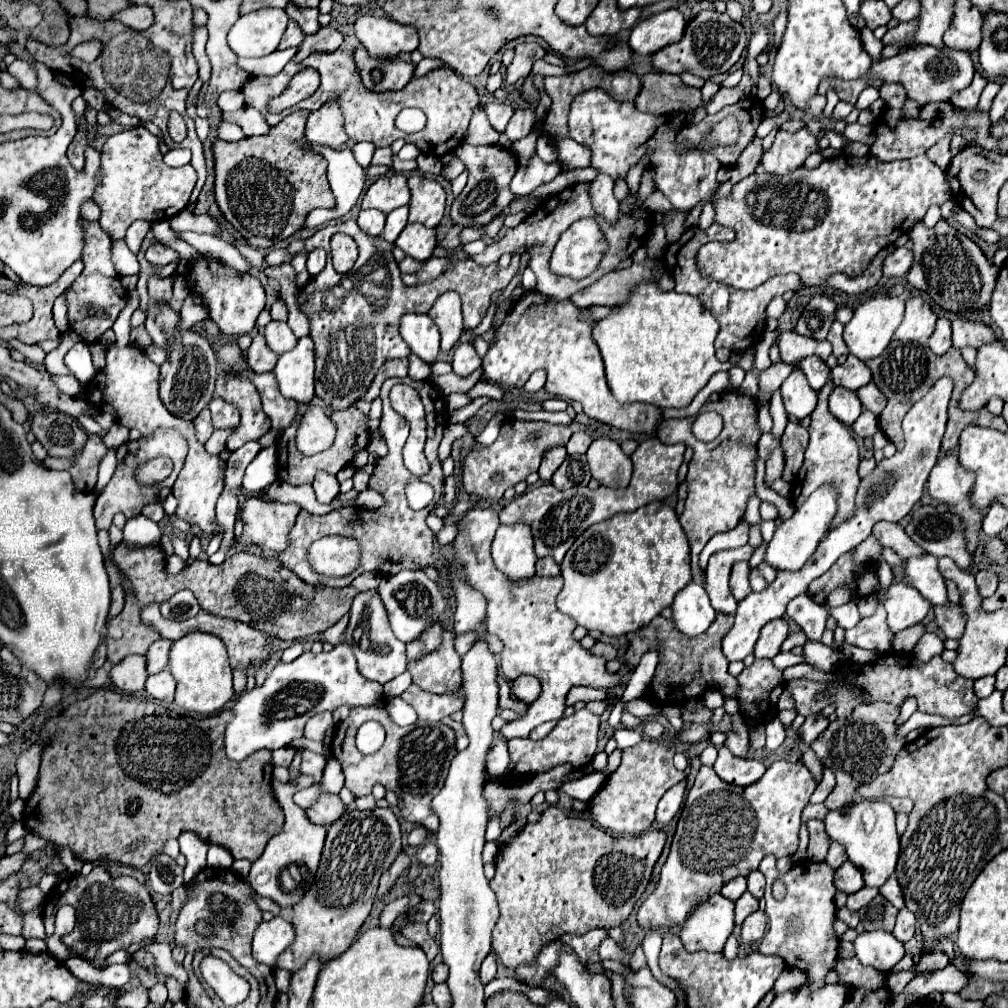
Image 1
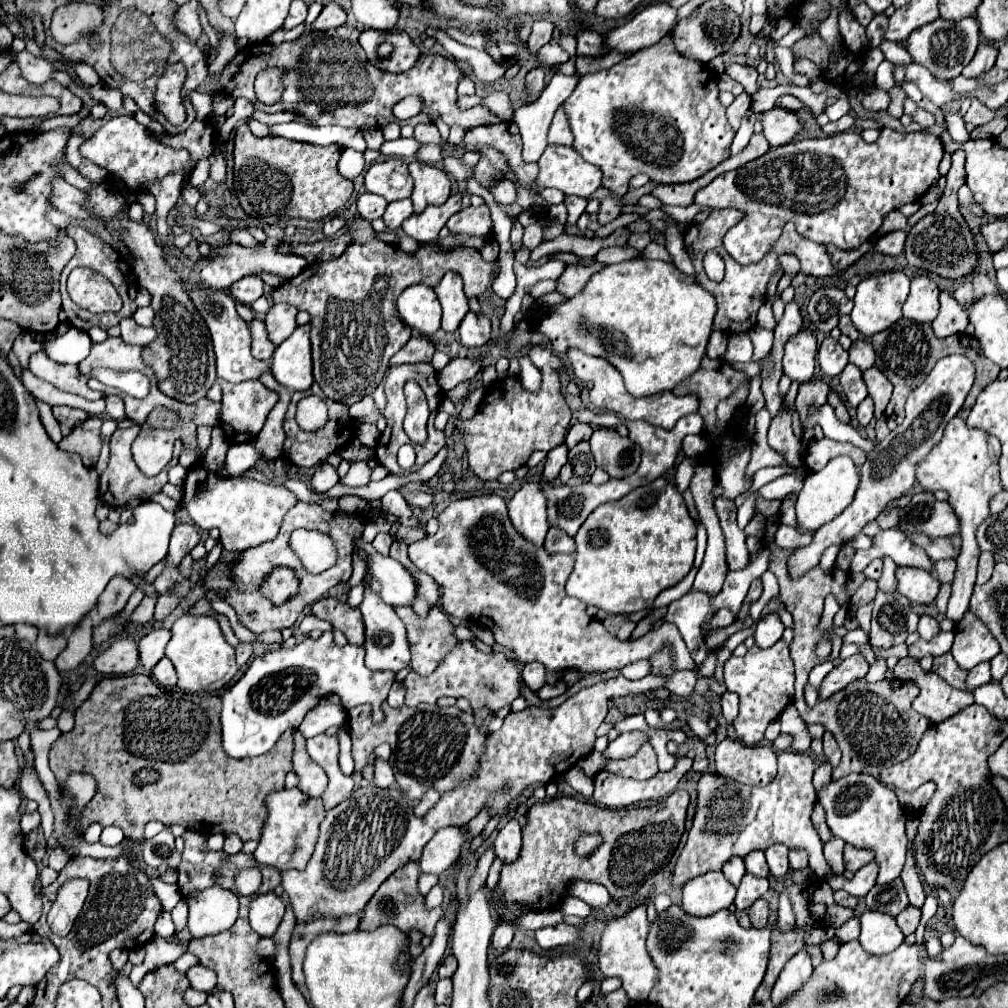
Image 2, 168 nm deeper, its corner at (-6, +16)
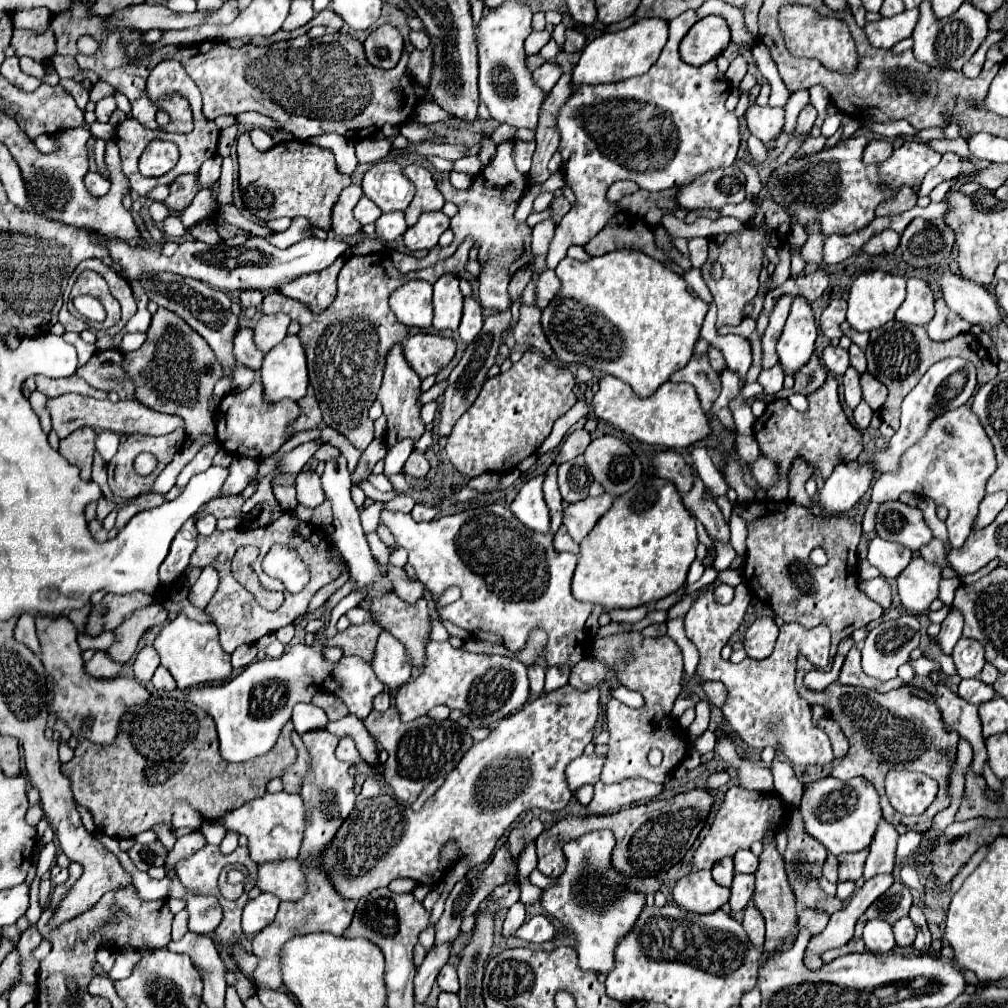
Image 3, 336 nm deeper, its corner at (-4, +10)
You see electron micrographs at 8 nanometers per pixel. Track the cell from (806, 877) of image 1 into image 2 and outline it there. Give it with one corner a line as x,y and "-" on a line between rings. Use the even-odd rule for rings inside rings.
774,844
766,850
766,858
768,858
768,866
770,872
778,878
784,876
784,872
788,872
788,848
784,844

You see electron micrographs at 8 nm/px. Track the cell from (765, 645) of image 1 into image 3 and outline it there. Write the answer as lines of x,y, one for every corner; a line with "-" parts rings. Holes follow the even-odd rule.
770,616
756,618
754,624
746,632
744,650
754,660
768,658
774,650
776,638
778,638
778,626
776,626
774,618
770,618

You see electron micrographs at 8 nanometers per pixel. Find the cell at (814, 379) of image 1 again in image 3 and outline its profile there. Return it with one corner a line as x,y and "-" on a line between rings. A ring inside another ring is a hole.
828,346
828,348
824,348
822,364
828,370
828,374
840,378
846,372
846,368
850,366
848,364
848,350
842,350
840,346

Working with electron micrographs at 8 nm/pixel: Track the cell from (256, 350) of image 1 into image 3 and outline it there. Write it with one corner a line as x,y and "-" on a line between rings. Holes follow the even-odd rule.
240,328
238,334
236,334
236,346
234,346
234,354
236,354
236,360
252,370
260,370
262,366
262,358
264,358
264,352
260,352
256,346
254,346
254,332
250,328

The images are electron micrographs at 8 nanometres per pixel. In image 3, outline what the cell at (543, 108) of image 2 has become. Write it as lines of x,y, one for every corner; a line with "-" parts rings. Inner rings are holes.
642,18
626,30
608,32
594,38
584,50
574,66
570,90
578,90
584,84
604,84
604,82
618,82
622,78
640,76
650,70
650,66
658,60
660,50
668,40
668,22
662,18

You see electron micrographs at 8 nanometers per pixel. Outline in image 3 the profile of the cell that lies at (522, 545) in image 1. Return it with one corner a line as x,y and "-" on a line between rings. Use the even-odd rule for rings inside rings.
544,476
530,478
516,494
514,502
510,504
510,510
526,528
540,534
548,534
550,516
548,516
548,508
542,496
542,482
544,482

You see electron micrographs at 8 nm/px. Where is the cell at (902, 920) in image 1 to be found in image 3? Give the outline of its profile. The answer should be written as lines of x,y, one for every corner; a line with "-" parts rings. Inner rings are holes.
908,916
900,918
894,924
894,938
896,938
898,946
910,946
914,942
914,936
916,936
916,926
912,924
912,920

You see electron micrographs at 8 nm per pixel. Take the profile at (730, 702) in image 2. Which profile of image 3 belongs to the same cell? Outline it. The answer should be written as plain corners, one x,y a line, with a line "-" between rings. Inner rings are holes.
704,682
704,692
706,696
710,698
710,704
716,706
716,708
722,708
724,702
726,702
726,696
728,696
728,690
720,684
720,682

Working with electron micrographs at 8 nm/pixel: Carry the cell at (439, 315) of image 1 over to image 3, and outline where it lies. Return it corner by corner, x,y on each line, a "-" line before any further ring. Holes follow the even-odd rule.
444,274
434,284
434,322
436,330
456,330
462,318
462,294
458,278

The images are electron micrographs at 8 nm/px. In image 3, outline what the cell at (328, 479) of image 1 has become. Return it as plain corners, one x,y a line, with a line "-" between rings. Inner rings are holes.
302,470
296,476
296,492
298,492
298,504
308,508
316,508
326,500
324,490
320,486
320,476
310,470

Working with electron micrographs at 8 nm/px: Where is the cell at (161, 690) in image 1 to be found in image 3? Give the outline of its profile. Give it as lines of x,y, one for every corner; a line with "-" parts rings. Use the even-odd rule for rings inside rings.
158,666
150,682
156,690
162,690
162,692
170,692
176,688
176,682
172,682
172,676
168,674
168,670
164,670
164,666

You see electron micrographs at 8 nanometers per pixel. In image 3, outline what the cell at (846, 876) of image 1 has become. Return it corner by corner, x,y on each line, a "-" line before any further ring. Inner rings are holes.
860,850
860,852
854,852
854,854
840,854
838,856
838,862
840,862
840,880
858,880
862,876
862,868
864,868
864,862
866,862
866,856
868,856
868,850

